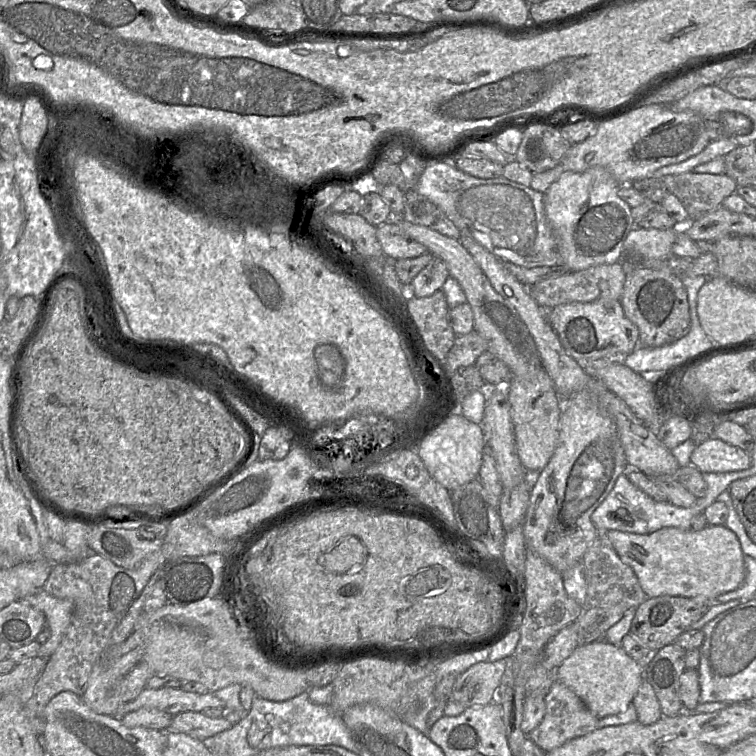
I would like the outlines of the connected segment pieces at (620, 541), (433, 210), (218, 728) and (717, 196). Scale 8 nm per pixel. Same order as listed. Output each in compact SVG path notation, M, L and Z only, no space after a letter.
M707 525L699 531L665 527L649 534L608 530L606 536L622 562L635 572L647 598L670 595L703 597L711 601L720 594L735 590L745 579L744 554L739 540L735 533L725 525Z
M416 189L405 192L405 206L401 217L407 222L428 227L451 238L458 239L460 236L460 229Z
M183 712L173 716L167 730L184 733L204 741L209 737L230 729L233 725L225 716L210 718L202 712Z
M695 173L670 174L661 178L668 192L673 193L683 204L690 217L700 217L720 206L726 197L736 192L735 179L724 174Z

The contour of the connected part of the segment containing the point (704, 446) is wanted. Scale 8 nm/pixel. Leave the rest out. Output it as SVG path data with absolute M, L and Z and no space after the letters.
M709 438L695 446L690 456L690 465L701 473L726 473L749 469L752 458L739 447L717 438Z

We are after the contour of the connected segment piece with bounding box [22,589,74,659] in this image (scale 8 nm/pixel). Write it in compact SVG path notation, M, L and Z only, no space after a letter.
M43 589L27 595L22 600L41 611L45 616L46 626L50 629L51 636L45 643L41 644L37 656L48 659L58 648L71 622L74 603L70 599L54 597Z

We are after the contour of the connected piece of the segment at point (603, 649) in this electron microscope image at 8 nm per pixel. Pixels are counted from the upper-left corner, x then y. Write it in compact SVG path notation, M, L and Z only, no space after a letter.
M599 641L579 645L556 670L556 679L569 687L598 719L625 711L643 677L643 669L621 645Z

